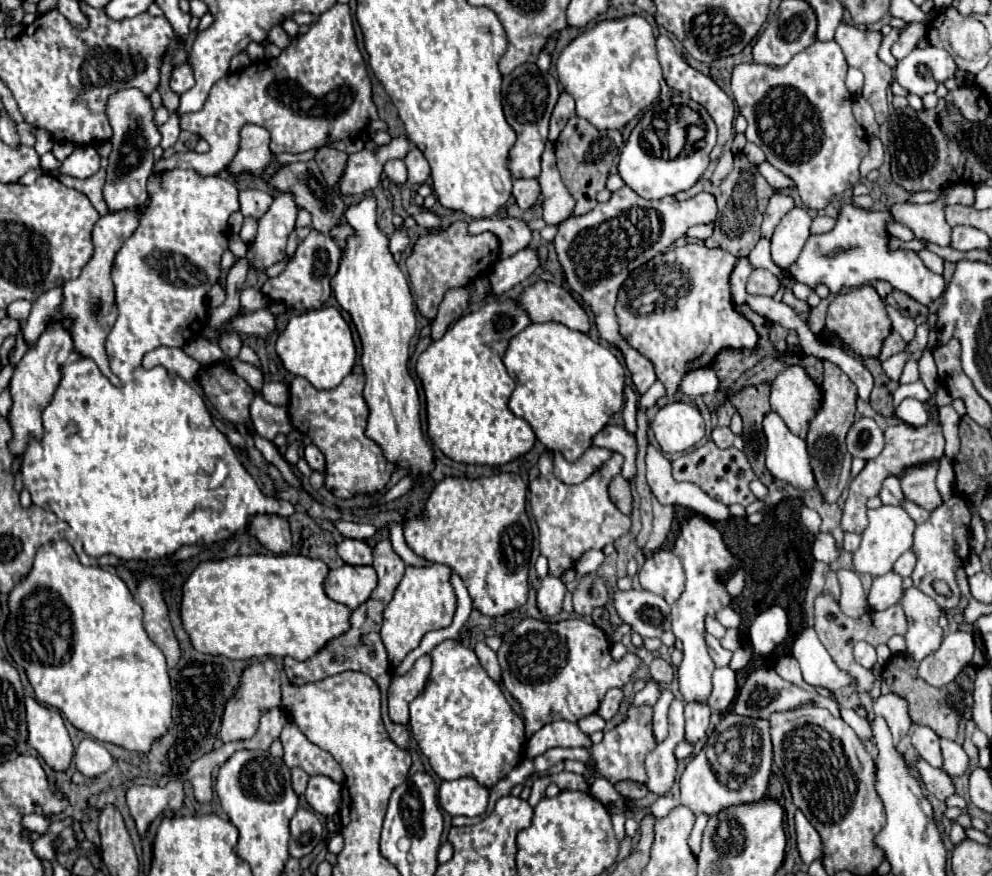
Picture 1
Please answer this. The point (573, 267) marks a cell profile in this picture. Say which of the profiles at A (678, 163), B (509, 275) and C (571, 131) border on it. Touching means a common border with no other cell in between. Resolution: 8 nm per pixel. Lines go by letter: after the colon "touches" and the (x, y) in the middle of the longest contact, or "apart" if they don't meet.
A: touches (645, 197)
B: apart
C: touches (587, 211)

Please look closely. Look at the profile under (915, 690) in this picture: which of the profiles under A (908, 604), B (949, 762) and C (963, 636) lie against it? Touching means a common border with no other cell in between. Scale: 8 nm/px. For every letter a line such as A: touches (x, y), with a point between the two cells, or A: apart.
A: touches (912, 657)
B: touches (951, 740)
C: touches (922, 678)

